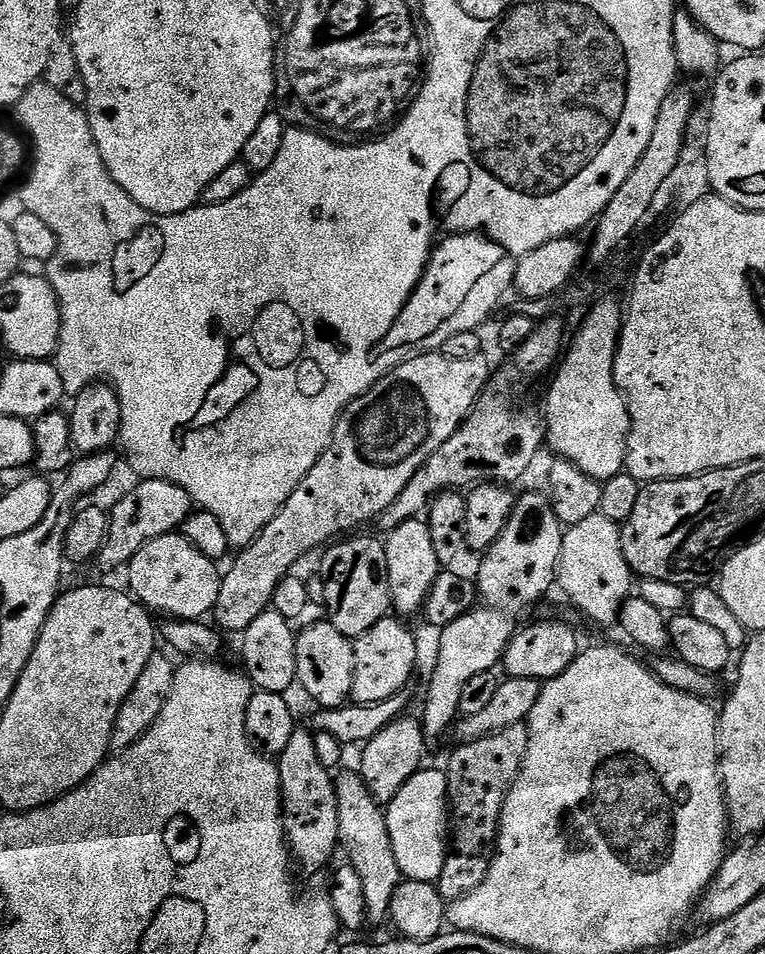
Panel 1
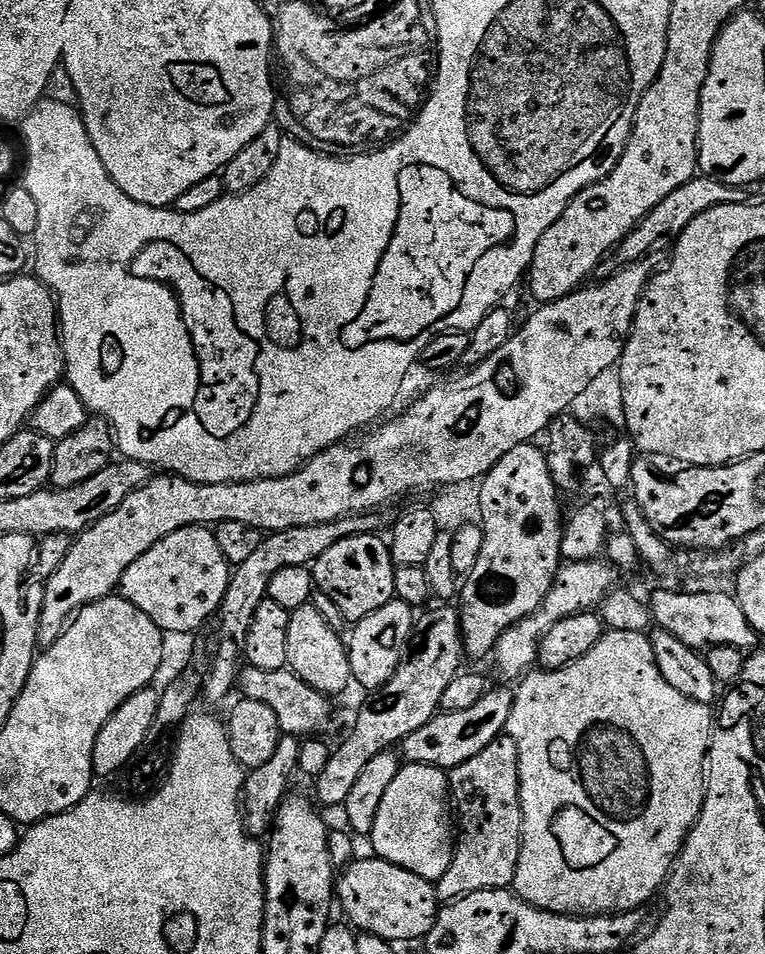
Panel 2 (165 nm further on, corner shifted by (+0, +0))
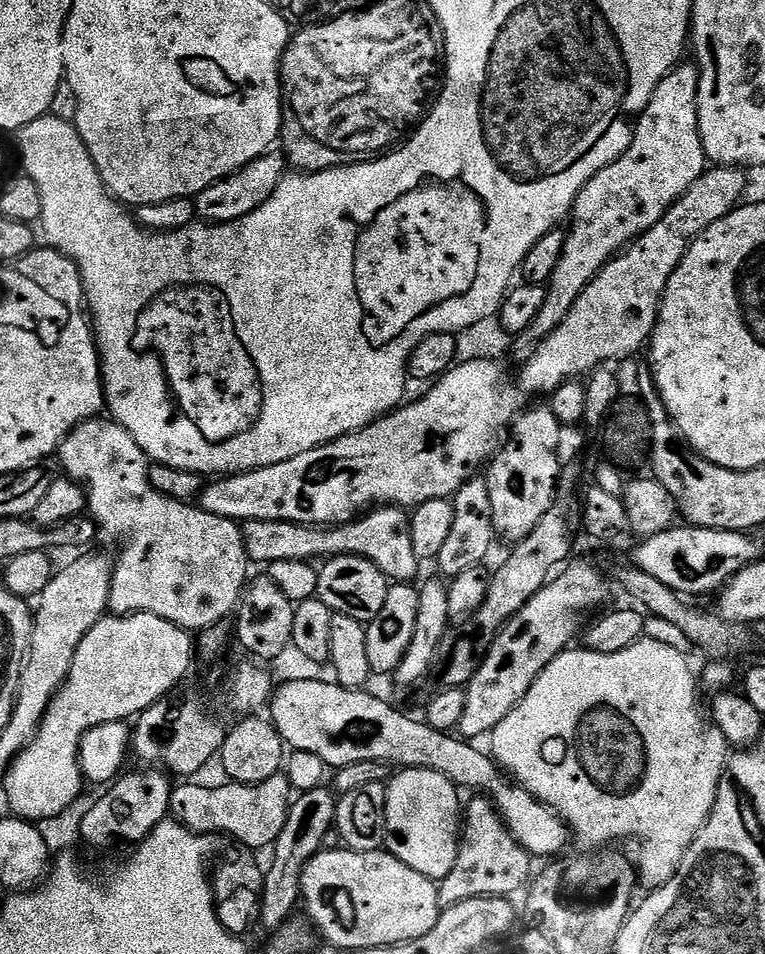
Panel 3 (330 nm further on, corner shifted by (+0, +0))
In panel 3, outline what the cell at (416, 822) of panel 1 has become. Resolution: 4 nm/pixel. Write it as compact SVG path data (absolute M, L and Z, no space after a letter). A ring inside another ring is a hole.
M406 768L397 773L384 792L384 800L382 796L383 847L391 856L398 858L398 862L406 862L410 870L418 870L418 874L428 880L439 882L451 870L456 857L458 825L462 820L461 793L451 780L429 768Z

